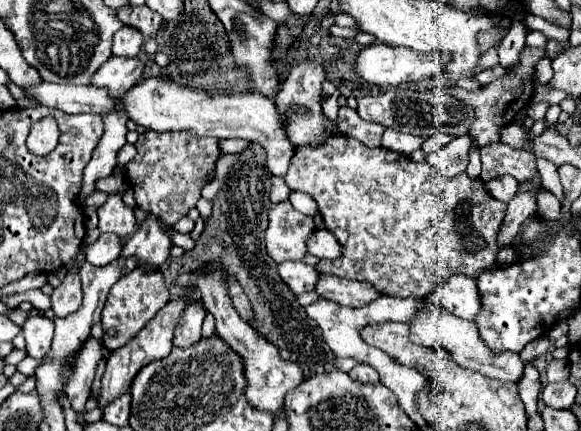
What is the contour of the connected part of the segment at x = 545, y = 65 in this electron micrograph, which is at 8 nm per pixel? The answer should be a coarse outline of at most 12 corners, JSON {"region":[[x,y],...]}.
{"region":[[549,56],[533,66],[535,82],[549,82],[553,68]]}

